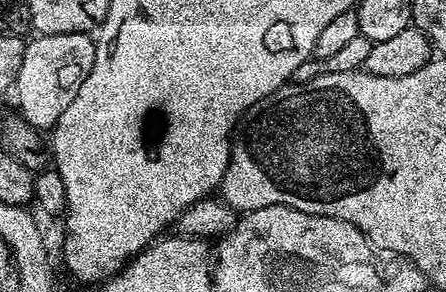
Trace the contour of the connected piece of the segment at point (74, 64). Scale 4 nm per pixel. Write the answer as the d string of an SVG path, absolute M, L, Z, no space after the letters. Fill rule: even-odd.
M90 33L68 35L38 35L27 44L16 82L17 112L33 129L53 130L54 124L68 111L80 83L88 79L94 66L95 38Z

